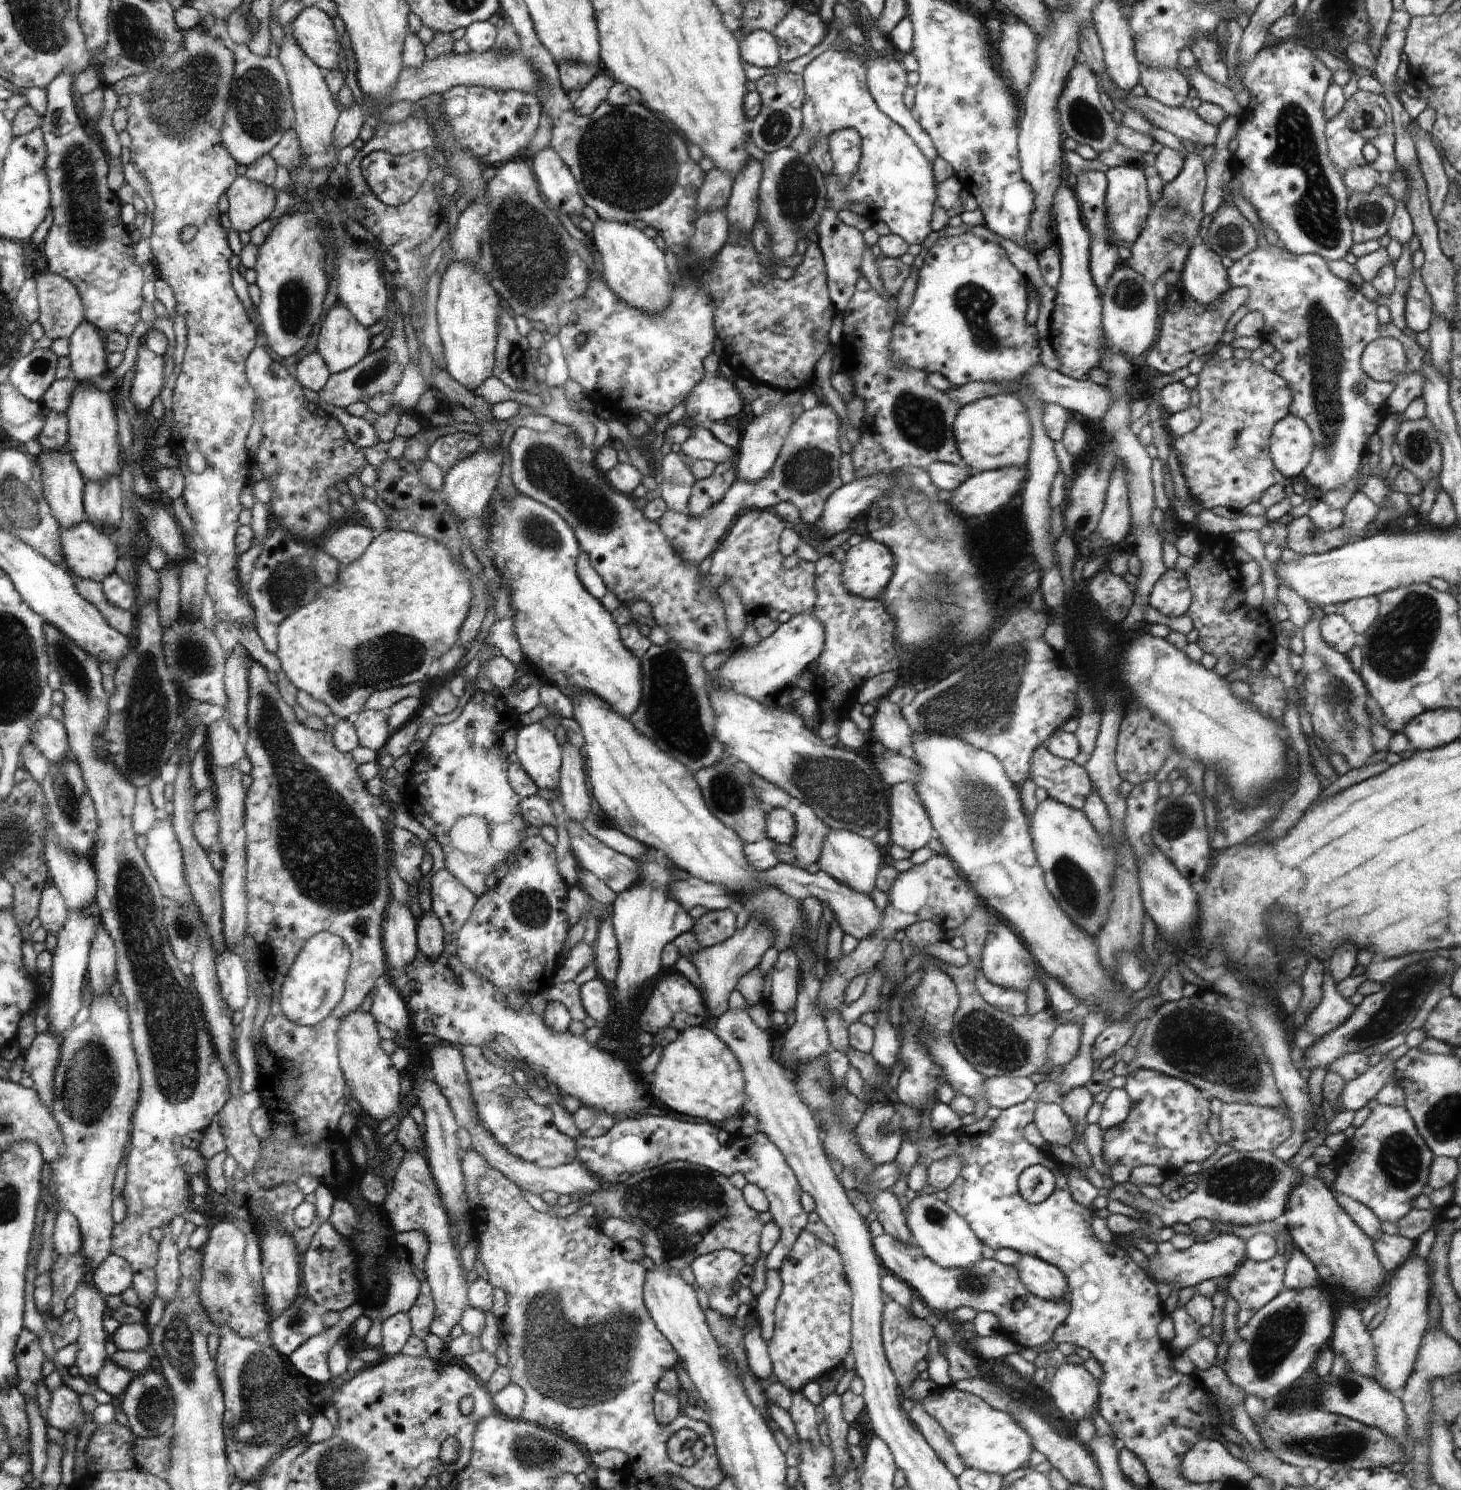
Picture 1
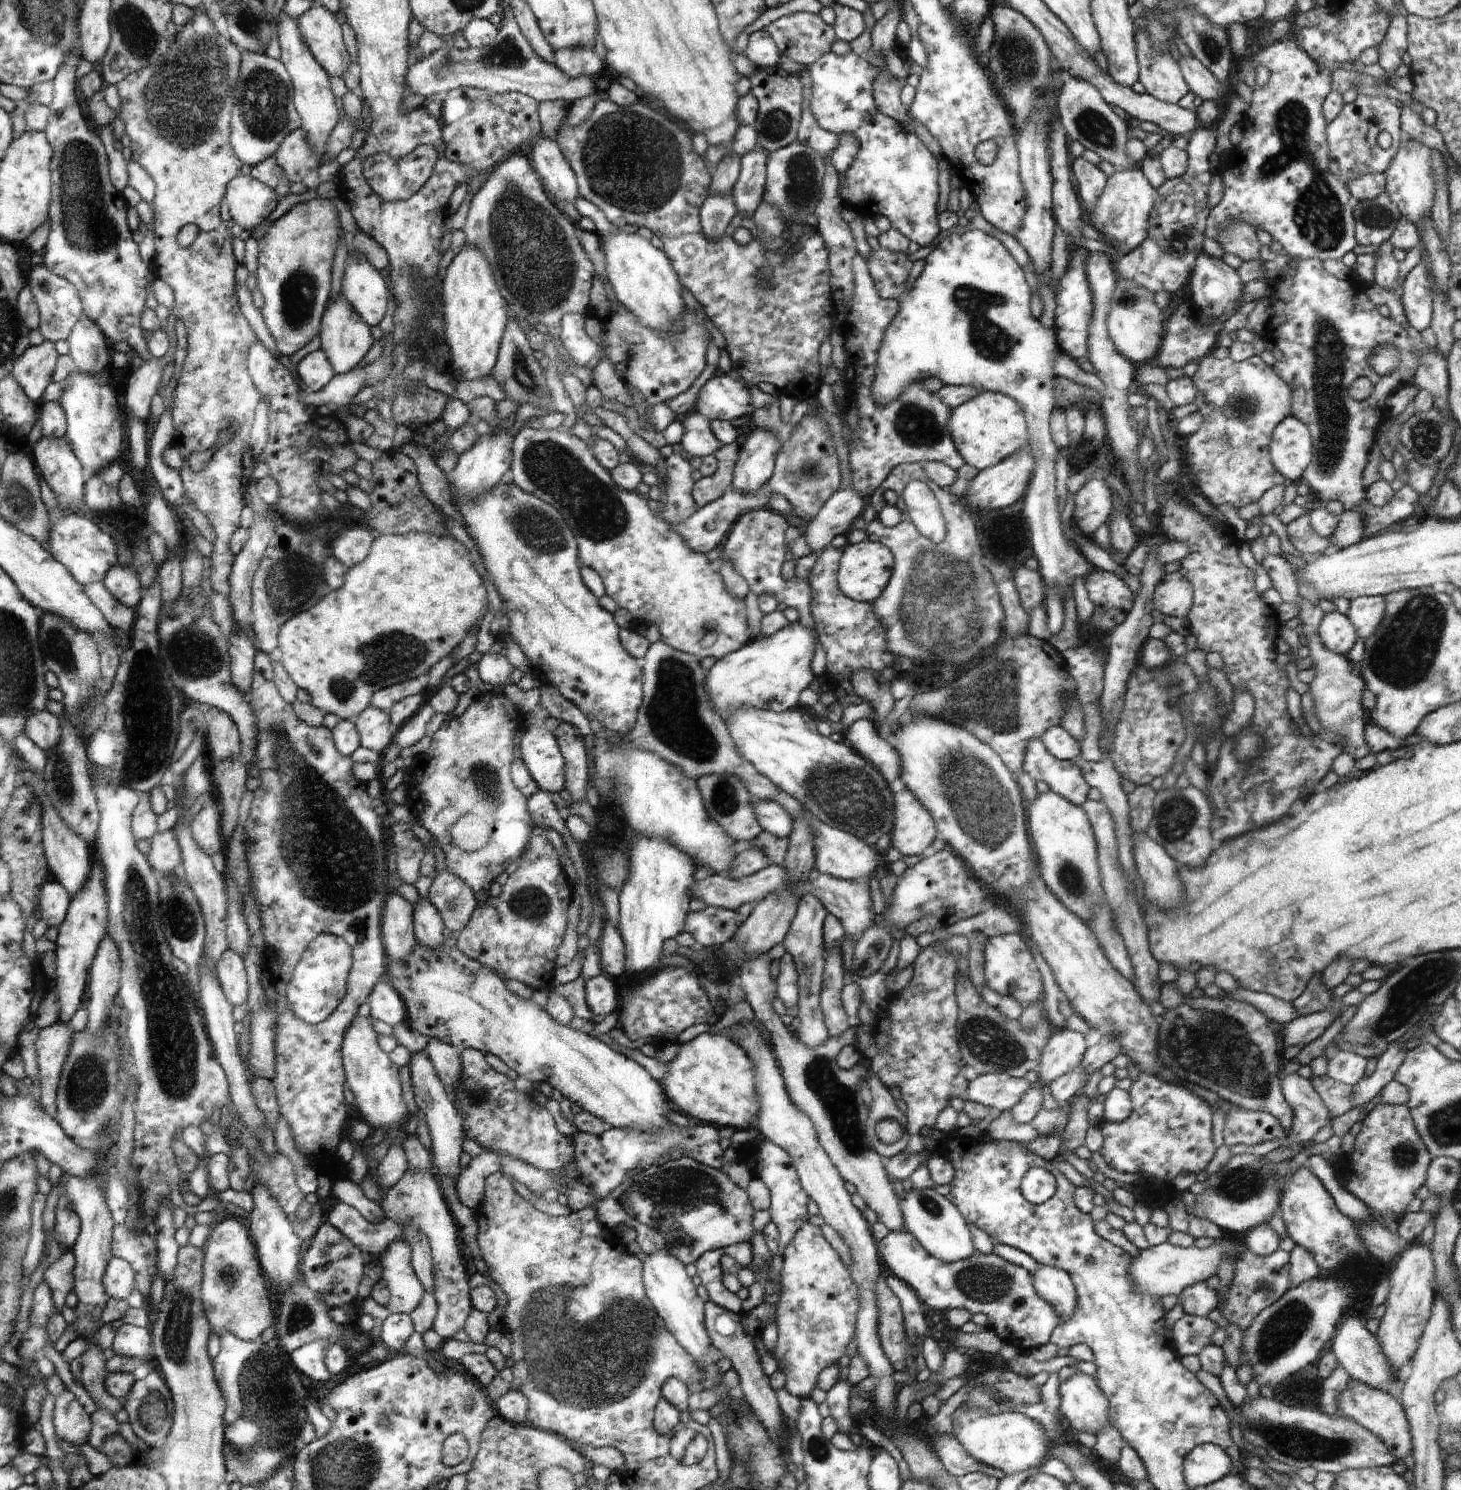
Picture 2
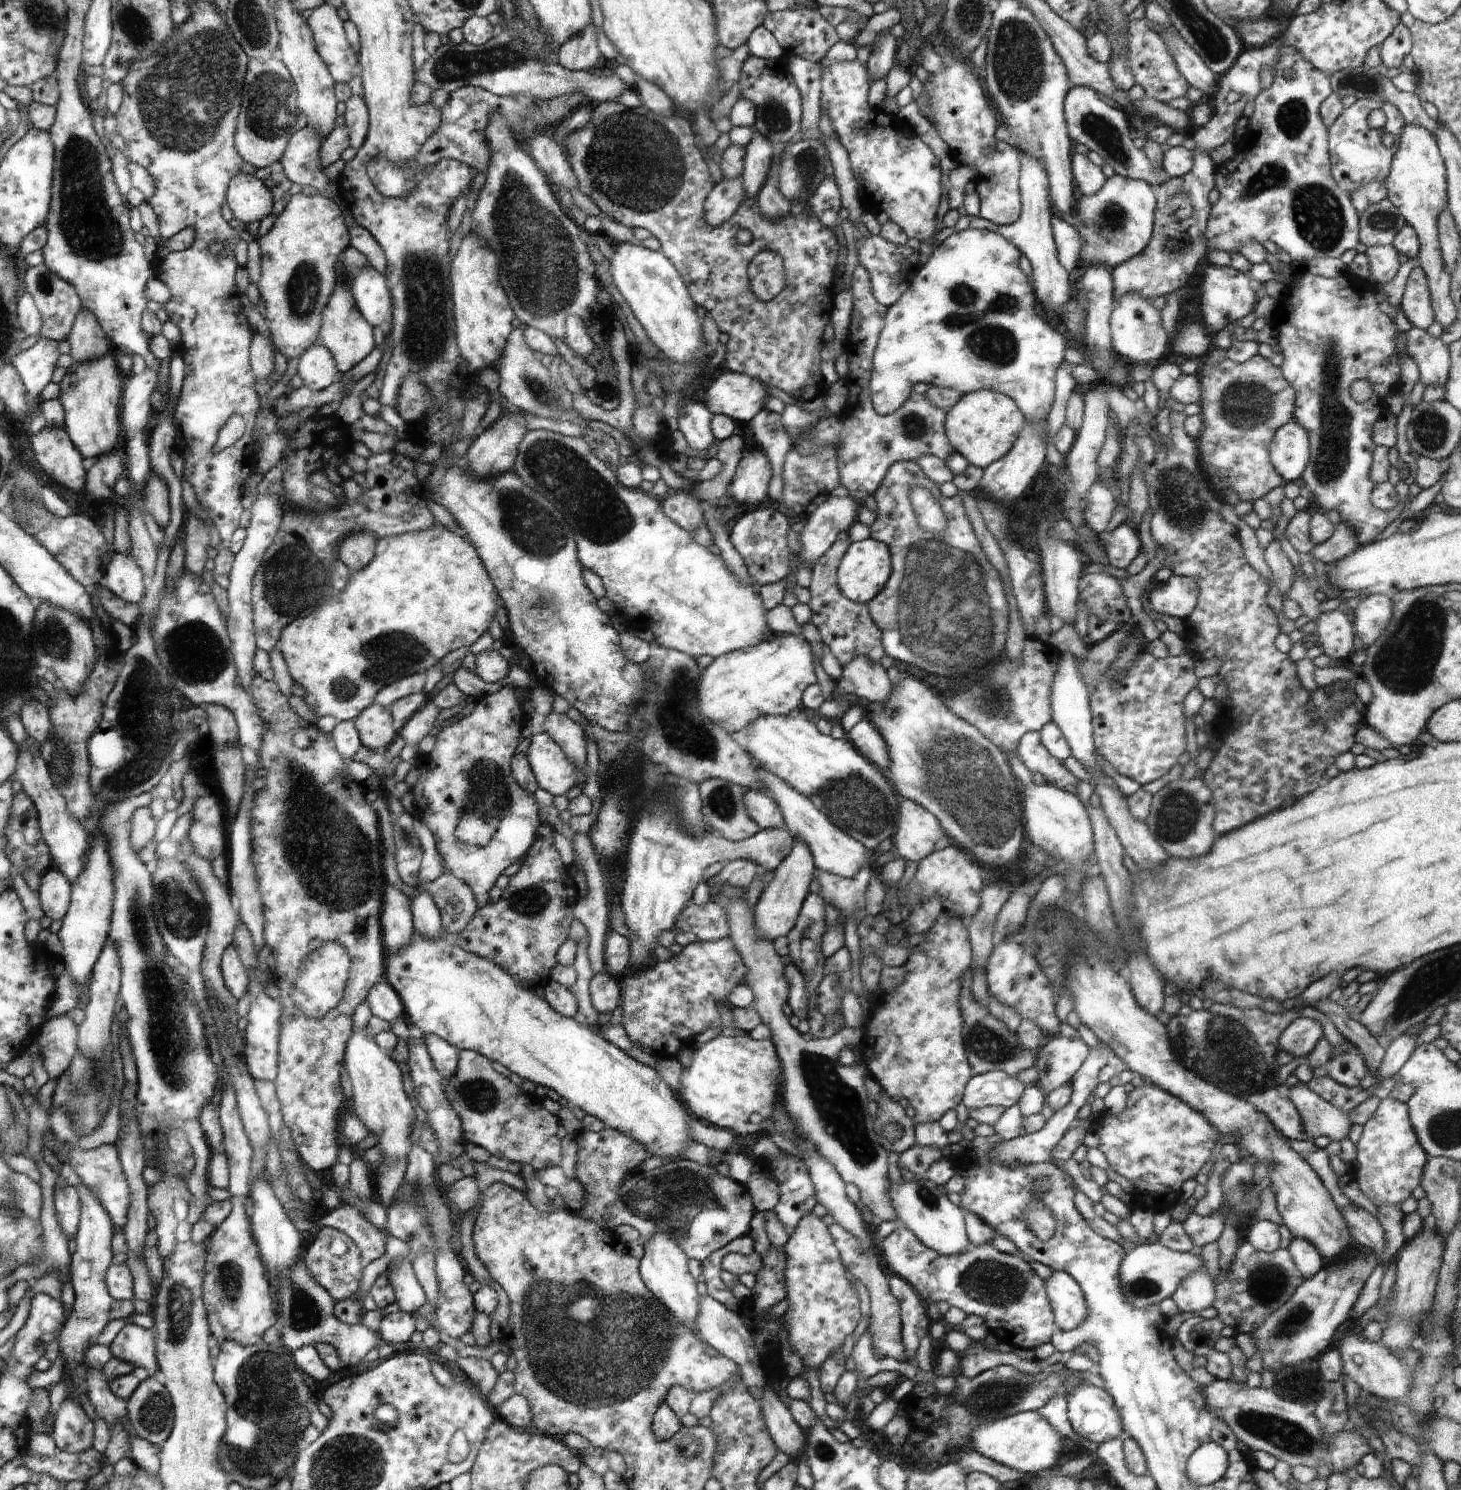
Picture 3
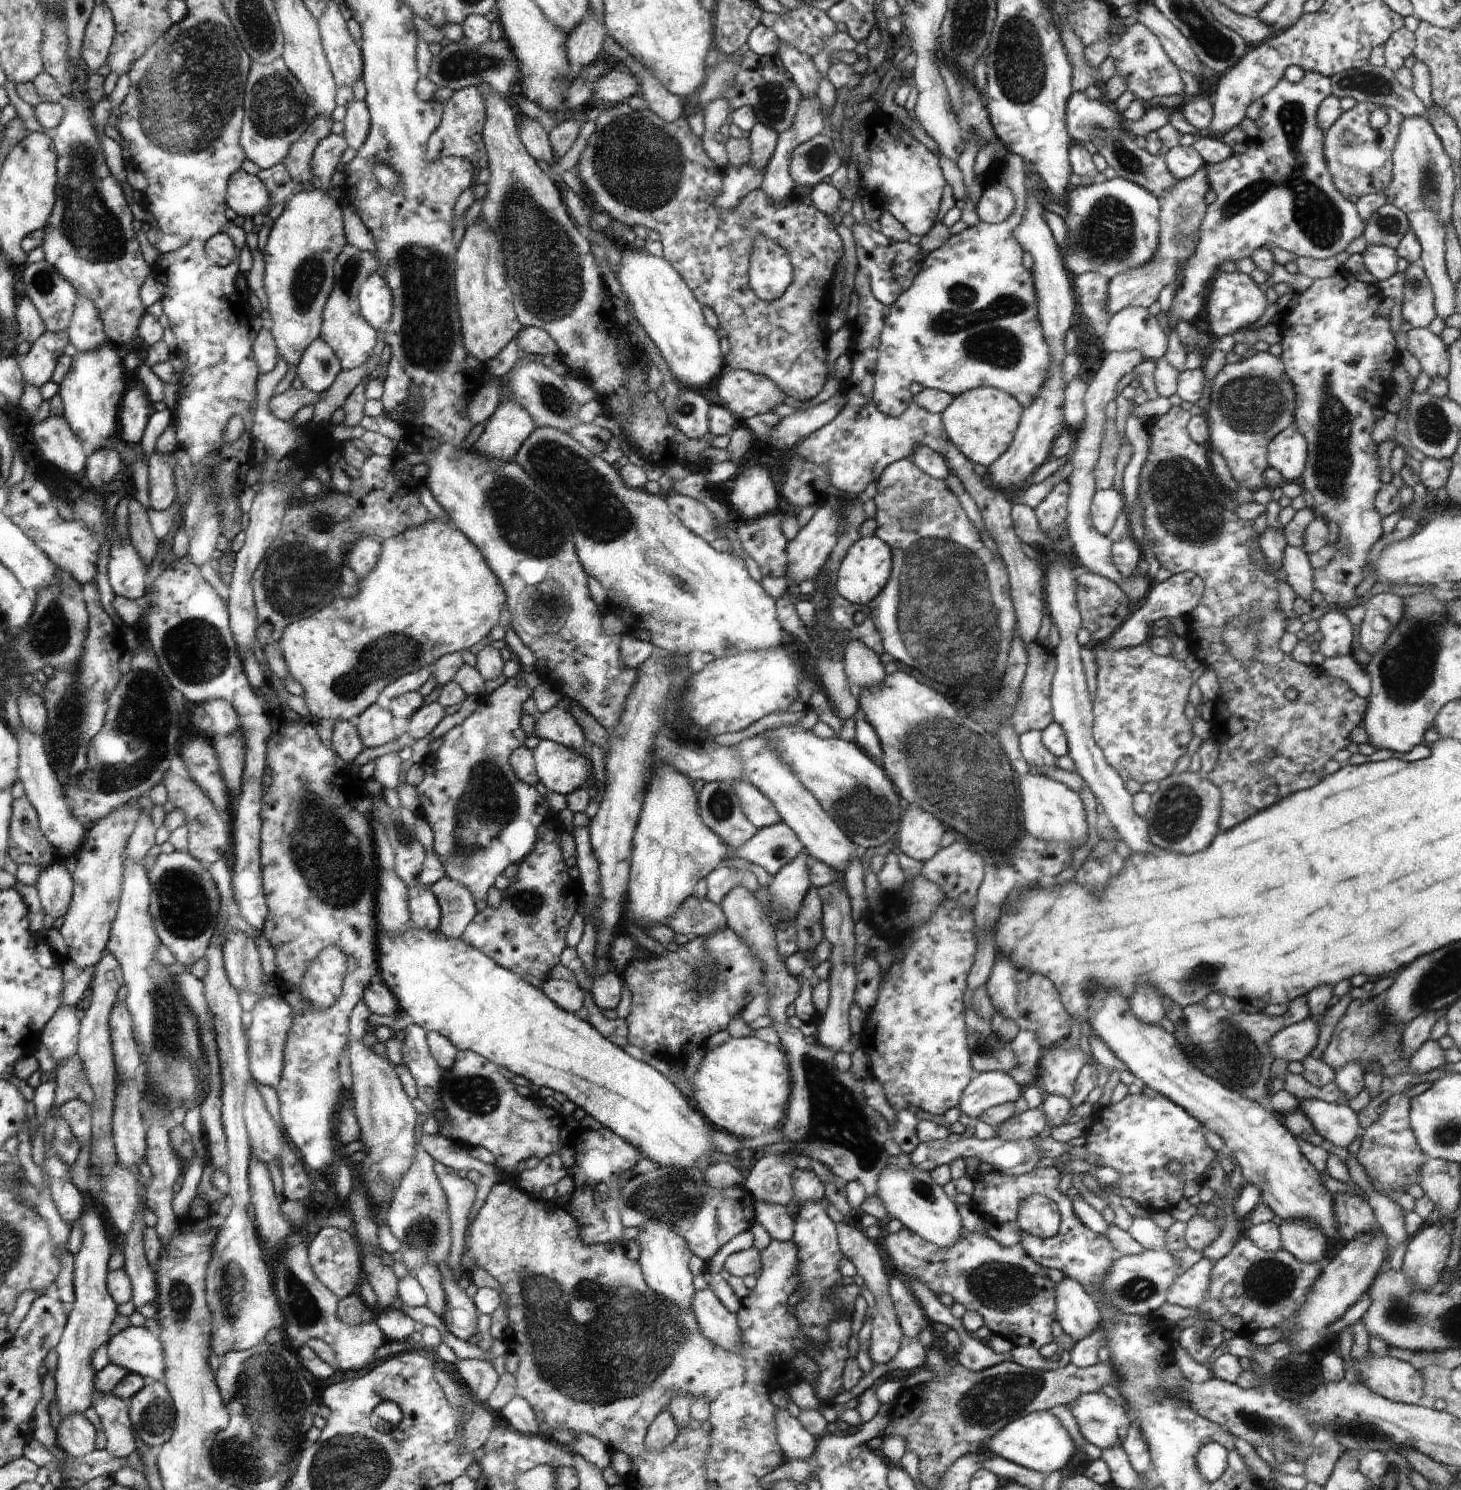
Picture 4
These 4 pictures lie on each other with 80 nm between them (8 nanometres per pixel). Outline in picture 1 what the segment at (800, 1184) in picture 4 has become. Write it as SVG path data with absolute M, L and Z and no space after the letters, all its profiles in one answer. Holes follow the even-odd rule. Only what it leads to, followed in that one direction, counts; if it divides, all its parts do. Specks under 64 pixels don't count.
M665 1114L622 1119L599 1137L578 1135L575 1138L577 1158L604 1185L616 1183L616 1176L622 1172L634 1174L677 1160L710 1167L726 1177L734 1172L741 1172L748 1183L758 1186L766 1195L772 1221L781 1228L778 1242L766 1255L767 1270L779 1270L798 1235L808 1224L808 1213L800 1204L800 1195L803 1192L800 1183L782 1152L764 1133L758 1132L747 1137L736 1132L728 1144L722 1146L718 1141L718 1131L716 1125L712 1126L706 1121L683 1122Z

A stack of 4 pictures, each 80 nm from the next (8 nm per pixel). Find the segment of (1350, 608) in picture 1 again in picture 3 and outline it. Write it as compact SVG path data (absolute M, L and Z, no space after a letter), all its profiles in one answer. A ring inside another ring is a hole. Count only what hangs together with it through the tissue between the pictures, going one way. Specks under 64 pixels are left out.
M1382 593L1370 595L1354 609L1354 628L1364 648L1381 636L1393 615L1393 602Z

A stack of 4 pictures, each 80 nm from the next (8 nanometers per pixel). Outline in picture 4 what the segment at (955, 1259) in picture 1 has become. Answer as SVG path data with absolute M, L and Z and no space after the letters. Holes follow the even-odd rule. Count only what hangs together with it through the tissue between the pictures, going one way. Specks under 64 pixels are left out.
M912 1164L908 1168L886 1166L880 1173L878 1186L877 1195L887 1214L890 1214L892 1219L900 1220L908 1230L939 1247L950 1246L958 1240L963 1224L957 1206L928 1171Z

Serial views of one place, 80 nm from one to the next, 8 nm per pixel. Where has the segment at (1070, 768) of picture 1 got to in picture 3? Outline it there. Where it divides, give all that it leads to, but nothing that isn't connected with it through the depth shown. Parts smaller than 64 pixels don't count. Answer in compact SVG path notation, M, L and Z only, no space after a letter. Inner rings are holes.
M1027 732L1017 744L1015 752L1018 753L1026 768L1034 774L1042 774L1048 782L1054 783L1069 793L1074 793L1077 779L1067 769L1062 760L1052 756L1042 744L1039 732Z

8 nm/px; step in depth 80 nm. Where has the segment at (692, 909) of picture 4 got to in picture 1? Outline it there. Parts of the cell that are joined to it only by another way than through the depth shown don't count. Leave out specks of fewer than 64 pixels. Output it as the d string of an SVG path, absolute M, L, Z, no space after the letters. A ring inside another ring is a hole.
M729 910L706 911L695 924L691 932L705 947L720 944L737 931L736 915Z

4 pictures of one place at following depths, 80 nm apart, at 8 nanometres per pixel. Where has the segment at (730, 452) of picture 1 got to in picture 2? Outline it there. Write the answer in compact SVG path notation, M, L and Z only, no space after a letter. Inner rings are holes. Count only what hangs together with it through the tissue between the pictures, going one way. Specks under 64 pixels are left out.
M692 408L685 414L681 425L684 429L681 444L687 456L698 456L698 458L704 458L709 454L715 456L715 452L722 444L712 432L708 417Z

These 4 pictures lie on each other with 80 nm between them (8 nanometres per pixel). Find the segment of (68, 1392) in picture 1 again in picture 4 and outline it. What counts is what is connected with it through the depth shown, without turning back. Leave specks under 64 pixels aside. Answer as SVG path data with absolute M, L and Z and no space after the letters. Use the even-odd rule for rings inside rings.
M86 1415L62 1417L56 1429L57 1446L70 1457L86 1457L96 1449L96 1433Z

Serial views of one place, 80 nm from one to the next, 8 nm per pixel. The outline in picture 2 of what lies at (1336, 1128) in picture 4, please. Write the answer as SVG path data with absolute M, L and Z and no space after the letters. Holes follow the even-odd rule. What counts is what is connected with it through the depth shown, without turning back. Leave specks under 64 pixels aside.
M1293 1073L1282 1076L1281 1089L1292 1110L1289 1136L1294 1142L1311 1142L1314 1134L1331 1121L1331 1112L1310 1080Z

